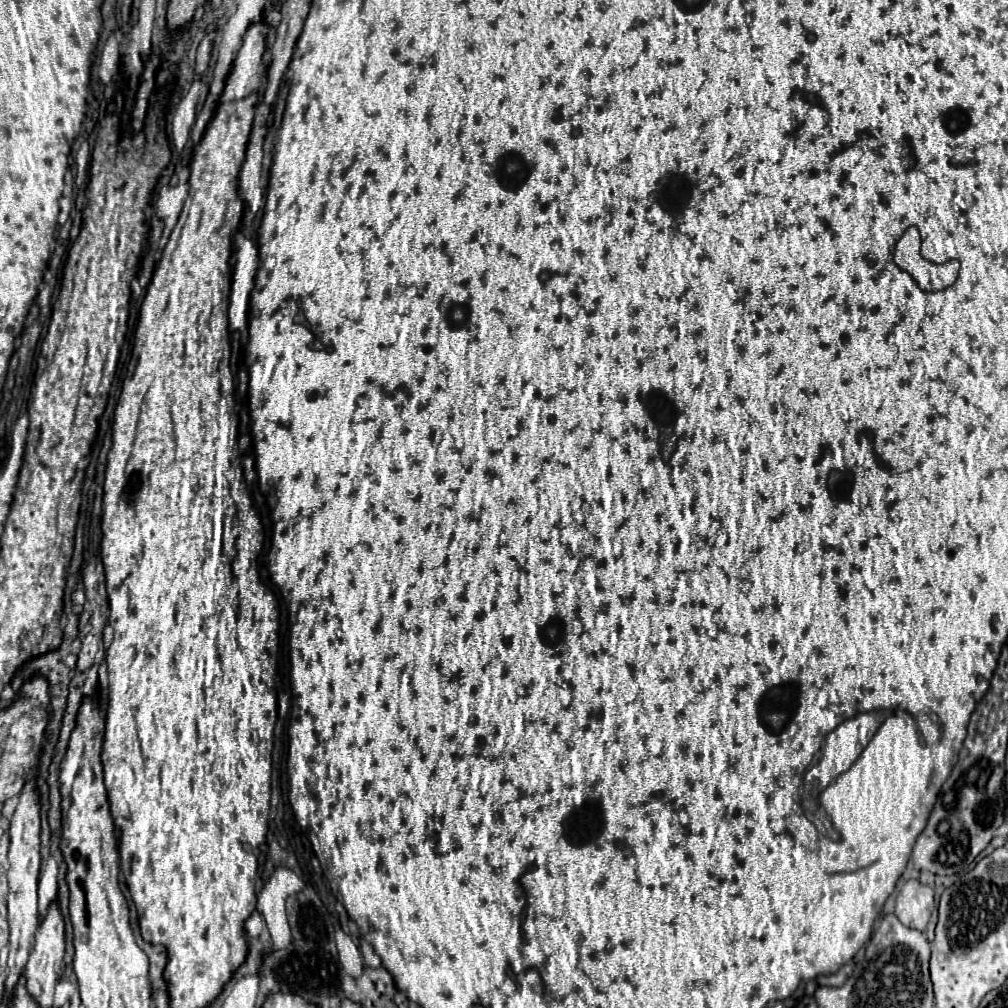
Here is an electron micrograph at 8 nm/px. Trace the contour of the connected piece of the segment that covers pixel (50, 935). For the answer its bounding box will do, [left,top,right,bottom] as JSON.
[26,899,64,1007]

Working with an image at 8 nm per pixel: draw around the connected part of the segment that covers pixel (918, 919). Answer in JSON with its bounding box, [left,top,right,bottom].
[896,879,934,931]

